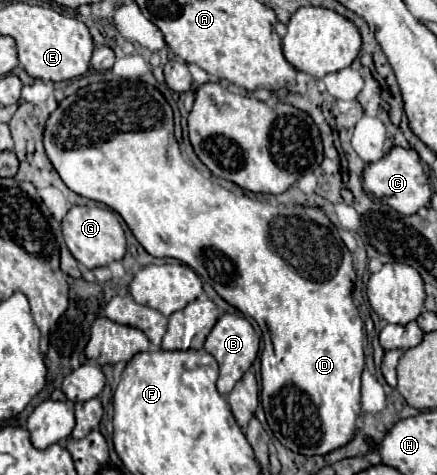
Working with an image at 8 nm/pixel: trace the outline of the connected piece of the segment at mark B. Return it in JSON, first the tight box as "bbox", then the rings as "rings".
{"bbox":[204,314,260,394],"rings":[[[222,314],[216,322],[216,326],[212,328],[212,332],[208,334],[206,342],[204,342],[204,350],[210,352],[218,364],[220,364],[220,378],[218,378],[218,390],[220,394],[228,394],[234,384],[242,378],[242,374],[252,366],[256,354],[260,348],[260,340],[252,328],[252,324],[240,316],[240,314]]]}

